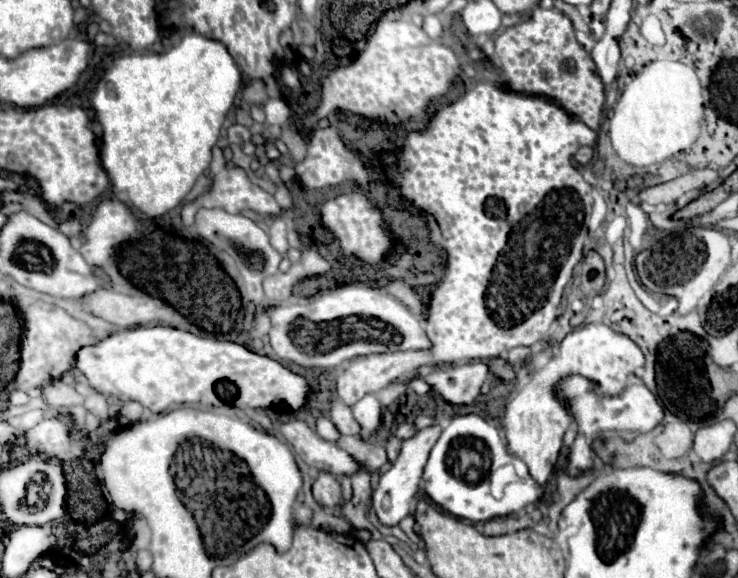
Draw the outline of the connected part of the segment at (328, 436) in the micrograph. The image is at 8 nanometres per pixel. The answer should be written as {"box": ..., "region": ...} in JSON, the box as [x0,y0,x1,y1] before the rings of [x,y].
{"box":[316,416,340,442],"region":[[[326,416],[318,418],[318,422],[316,422],[316,432],[318,432],[320,438],[324,438],[324,440],[328,440],[328,442],[336,442],[336,440],[340,438],[340,432],[338,432],[336,426],[332,424],[332,420],[326,418]]]}

